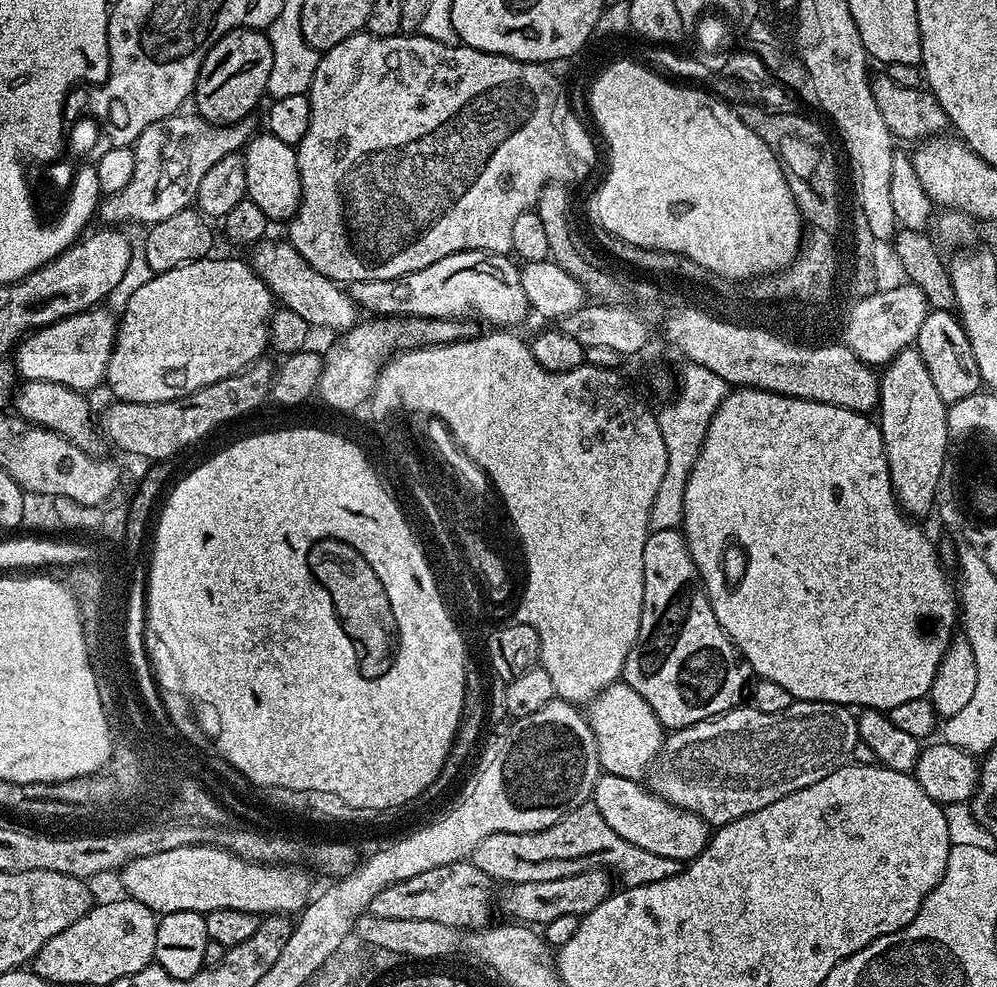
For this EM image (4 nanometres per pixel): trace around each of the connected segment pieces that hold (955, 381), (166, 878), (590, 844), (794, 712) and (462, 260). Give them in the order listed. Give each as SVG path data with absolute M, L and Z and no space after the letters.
M929 311L922 322L922 330L918 330L914 346L922 354L922 362L926 362L926 370L930 370L930 378L945 404L962 402L962 398L970 398L970 394L981 391L978 362L974 362L974 350L970 350L970 342L966 338L964 327L952 312Z
M195 844L182 846L178 850L162 850L162 854L150 854L146 858L132 860L127 866L119 869L118 877L120 876L125 890L128 891L125 893L131 899L142 902L142 906L157 914L165 912L207 914L214 910L242 910L257 914L299 914L304 911L313 895L312 880L307 874L309 875L300 866L255 864L221 848L212 848L208 844Z
M591 802L578 806L546 830L490 834L490 838L482 838L482 842L478 842L470 862L478 866L489 881L501 880L504 886L518 882L550 882L550 878L566 878L591 868L603 868L615 873L618 880L620 875L619 883L623 887L633 888L677 876L682 867L679 860L650 854L650 850L642 850L626 842L626 838L618 838Z
M798 700L778 714L762 714L762 710L751 706L731 708L720 716L691 724L688 728L669 731L665 735L664 745L660 748L659 754L656 755L646 773L646 787L649 792L652 792L655 796L660 796L666 802L698 814L710 826L729 824L754 810L762 810L762 806L770 806L770 802L778 802L778 798L782 798L786 794L794 794L794 790L802 790L802 786L814 786L814 782L826 778L826 774L834 774L834 770L838 770L843 764L849 763L854 746L858 743L858 720L854 712L852 716L852 712L851 707L843 704L827 704L821 700Z
M459 252L450 254L446 258L438 258L438 262L433 262L431 266L425 266L422 270L414 270L410 274L402 274L398 278L386 278L385 280L363 280L347 285L346 291L352 297L353 304L361 309L366 308L367 313L373 314L378 318L407 318L409 316L418 316L420 318L442 318L443 320L462 320L465 318L475 318L477 321L489 320L492 326L516 326L520 324L527 316L530 316L526 290L522 290L522 278L520 277L520 268L515 259L508 256L499 256L493 252Z

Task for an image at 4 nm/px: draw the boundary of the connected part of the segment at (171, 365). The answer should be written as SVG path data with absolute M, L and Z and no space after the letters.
M205 258L184 264L174 270L166 270L153 274L150 282L142 286L126 302L122 315L118 320L116 329L116 345L112 347L112 357L108 363L108 374L106 377L106 388L113 392L116 400L126 402L166 402L167 400L183 400L184 397L196 392L200 388L210 386L214 382L222 382L222 378L230 378L235 372L241 372L249 364L255 364L257 360L265 355L264 348L269 347L268 323L272 320L274 311L274 297L271 290L262 282L262 278L252 268L251 263L240 260L212 260Z

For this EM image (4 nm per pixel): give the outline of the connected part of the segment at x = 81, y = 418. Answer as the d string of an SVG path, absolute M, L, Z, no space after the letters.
M24 380L13 395L11 407L15 415L21 416L23 420L29 420L31 424L36 424L40 428L49 428L82 451L88 452L91 456L99 456L102 452L102 436L94 416L92 420L92 408L88 405L88 399L85 393L75 392L74 389L62 386L58 382Z

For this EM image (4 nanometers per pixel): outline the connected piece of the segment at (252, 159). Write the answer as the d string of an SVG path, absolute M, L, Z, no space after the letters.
M264 130L244 145L242 155L246 166L247 199L252 200L258 210L262 210L269 222L291 220L300 204L300 175L295 147L282 142L282 138L274 138L271 132Z

